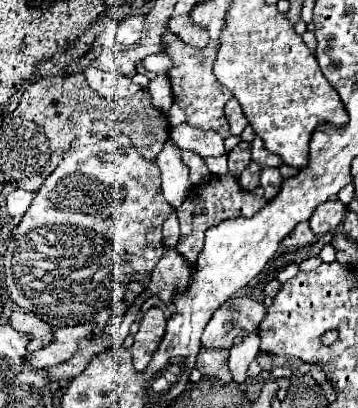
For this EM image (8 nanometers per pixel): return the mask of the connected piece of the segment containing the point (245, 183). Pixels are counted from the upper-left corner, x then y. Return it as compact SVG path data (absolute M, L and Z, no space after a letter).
M250 162L248 168L238 176L238 184L244 190L254 190L258 186L258 172L260 172L260 166L256 162Z

